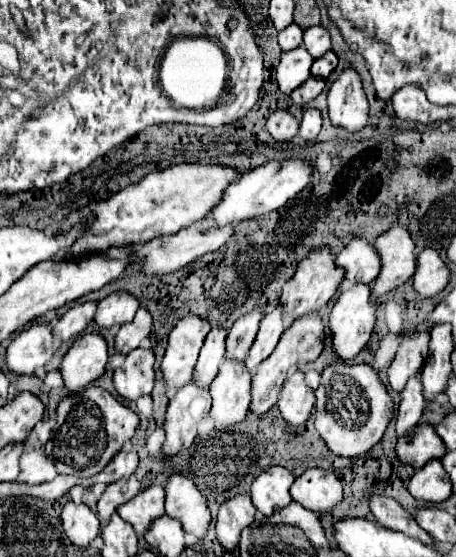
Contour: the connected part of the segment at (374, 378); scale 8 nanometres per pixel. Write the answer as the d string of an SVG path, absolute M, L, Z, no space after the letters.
M339 360L337 364L327 366L321 374L321 384L315 396L315 430L337 456L357 458L369 452L381 440L389 420L393 418L393 402L387 386L367 364Z

